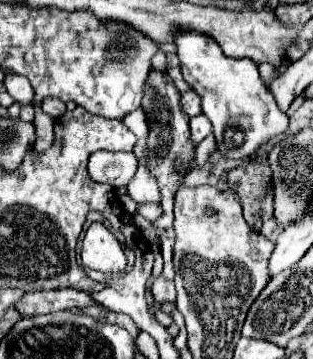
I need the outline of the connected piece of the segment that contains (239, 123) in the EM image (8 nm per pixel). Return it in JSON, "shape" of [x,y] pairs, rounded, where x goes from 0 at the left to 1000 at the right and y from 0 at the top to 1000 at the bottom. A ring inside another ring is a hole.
{"shape":[[[565,81],[553,103],[585,220],[642,270],[649,320],[674,337],[693,415],[719,437],[796,443],[840,398],[917,359],[923,331],[904,309],[891,309],[872,265],[853,259],[853,242],[808,170],[719,159],[693,114],[655,92]]]}

